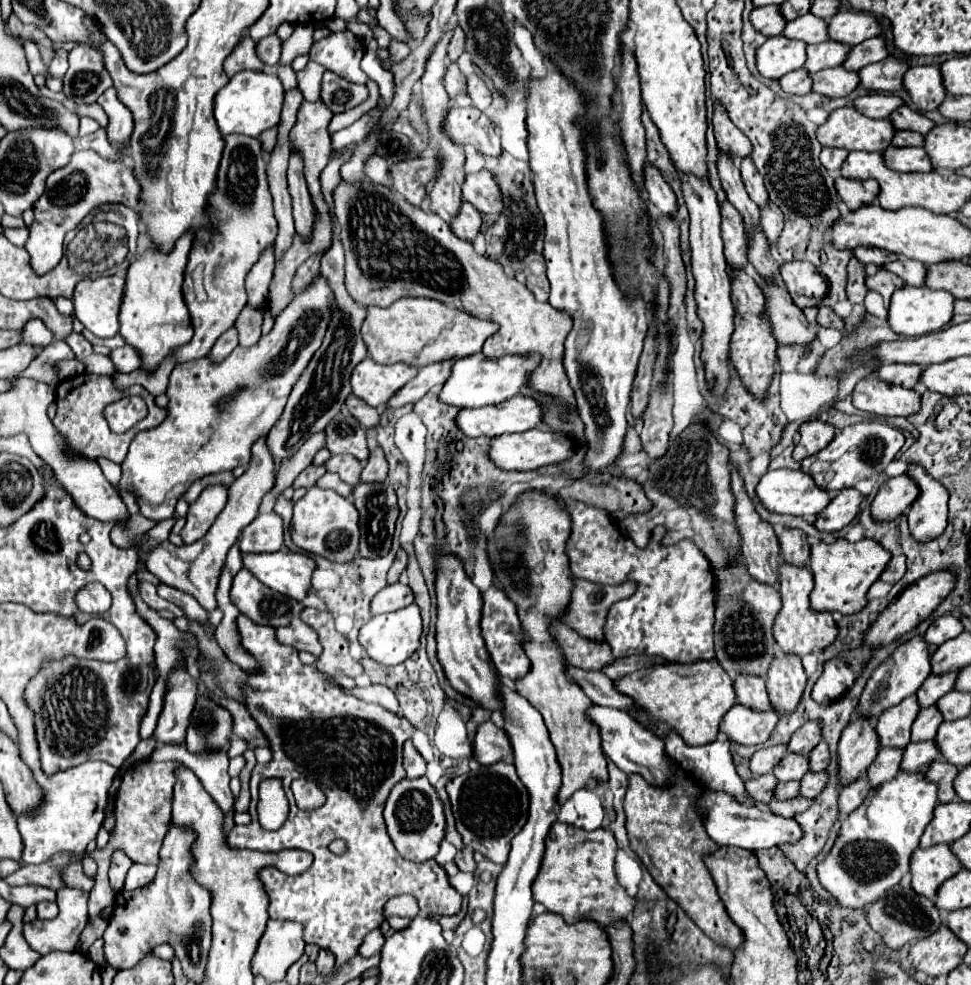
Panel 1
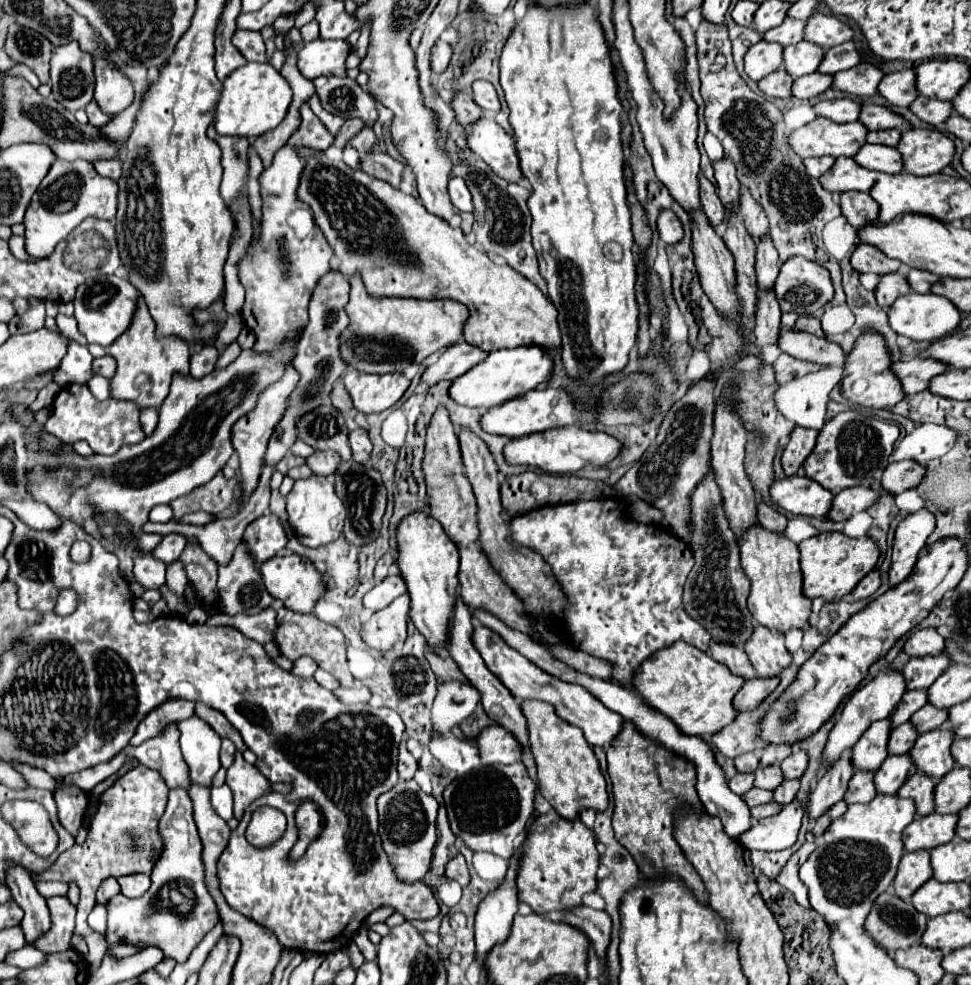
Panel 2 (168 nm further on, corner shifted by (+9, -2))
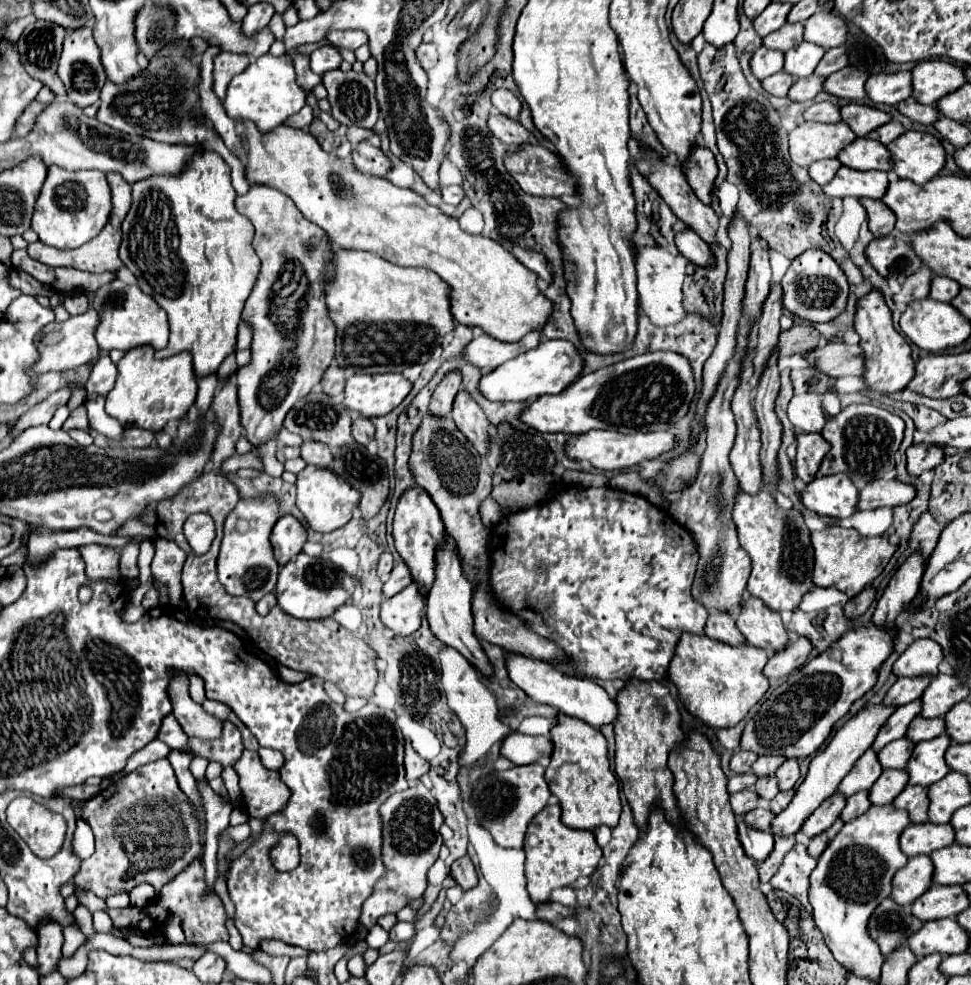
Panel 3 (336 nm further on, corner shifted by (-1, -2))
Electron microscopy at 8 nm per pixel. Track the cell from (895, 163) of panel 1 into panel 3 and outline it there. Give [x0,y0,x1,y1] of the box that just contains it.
[837,139,891,171]

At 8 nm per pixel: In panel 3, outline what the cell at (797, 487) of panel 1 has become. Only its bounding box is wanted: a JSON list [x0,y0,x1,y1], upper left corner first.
[801,473,859,519]

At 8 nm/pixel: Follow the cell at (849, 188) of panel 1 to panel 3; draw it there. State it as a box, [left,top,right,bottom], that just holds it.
[859,199,895,237]

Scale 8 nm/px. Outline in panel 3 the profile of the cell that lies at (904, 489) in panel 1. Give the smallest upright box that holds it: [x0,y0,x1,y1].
[907,445,945,475]

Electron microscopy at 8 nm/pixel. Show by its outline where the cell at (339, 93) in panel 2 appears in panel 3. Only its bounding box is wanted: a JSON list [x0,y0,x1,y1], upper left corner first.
[323,71,379,129]

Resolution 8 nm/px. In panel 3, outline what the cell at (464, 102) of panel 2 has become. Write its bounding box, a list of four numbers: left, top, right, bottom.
[489,113,533,147]

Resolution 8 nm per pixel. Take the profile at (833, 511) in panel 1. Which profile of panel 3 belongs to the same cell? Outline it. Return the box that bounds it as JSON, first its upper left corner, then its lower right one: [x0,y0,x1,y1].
[859,479,915,509]

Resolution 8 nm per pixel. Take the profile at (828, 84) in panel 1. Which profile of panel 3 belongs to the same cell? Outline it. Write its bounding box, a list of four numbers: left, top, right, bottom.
[787,75,823,101]

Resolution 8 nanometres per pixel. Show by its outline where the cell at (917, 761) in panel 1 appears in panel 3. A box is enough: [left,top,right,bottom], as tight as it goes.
[869,769,907,805]

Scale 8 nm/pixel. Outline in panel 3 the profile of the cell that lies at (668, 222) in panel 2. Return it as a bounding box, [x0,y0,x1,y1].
[675,229,715,267]

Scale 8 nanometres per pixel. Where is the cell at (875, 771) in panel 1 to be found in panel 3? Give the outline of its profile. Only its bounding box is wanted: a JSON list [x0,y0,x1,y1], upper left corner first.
[839,791,871,823]

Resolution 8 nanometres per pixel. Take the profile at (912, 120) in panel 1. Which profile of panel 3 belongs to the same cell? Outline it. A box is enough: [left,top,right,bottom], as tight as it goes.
[841,103,891,137]

